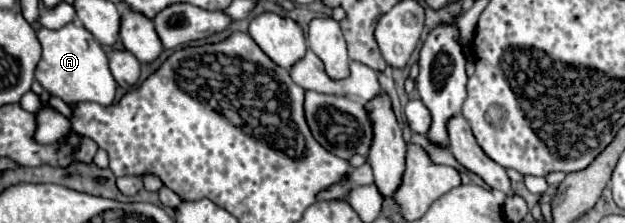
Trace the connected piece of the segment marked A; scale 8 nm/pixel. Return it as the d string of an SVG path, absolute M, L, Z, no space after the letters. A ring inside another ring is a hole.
M69 23L57 31L41 27L37 39L43 47L41 61L35 69L35 79L51 95L63 99L67 105L75 107L83 101L93 101L103 107L113 105L117 83L109 71L109 61L97 39L79 23Z

